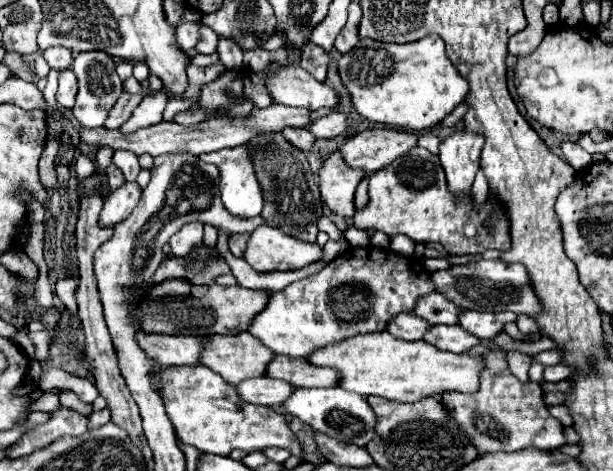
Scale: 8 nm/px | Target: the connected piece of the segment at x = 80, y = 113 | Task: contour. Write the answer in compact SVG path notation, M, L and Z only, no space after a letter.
M81 52L73 62L73 72L79 80L77 102L73 106L73 116L83 128L101 128L109 116L109 110L123 92L123 82L115 72L115 62L105 52Z

